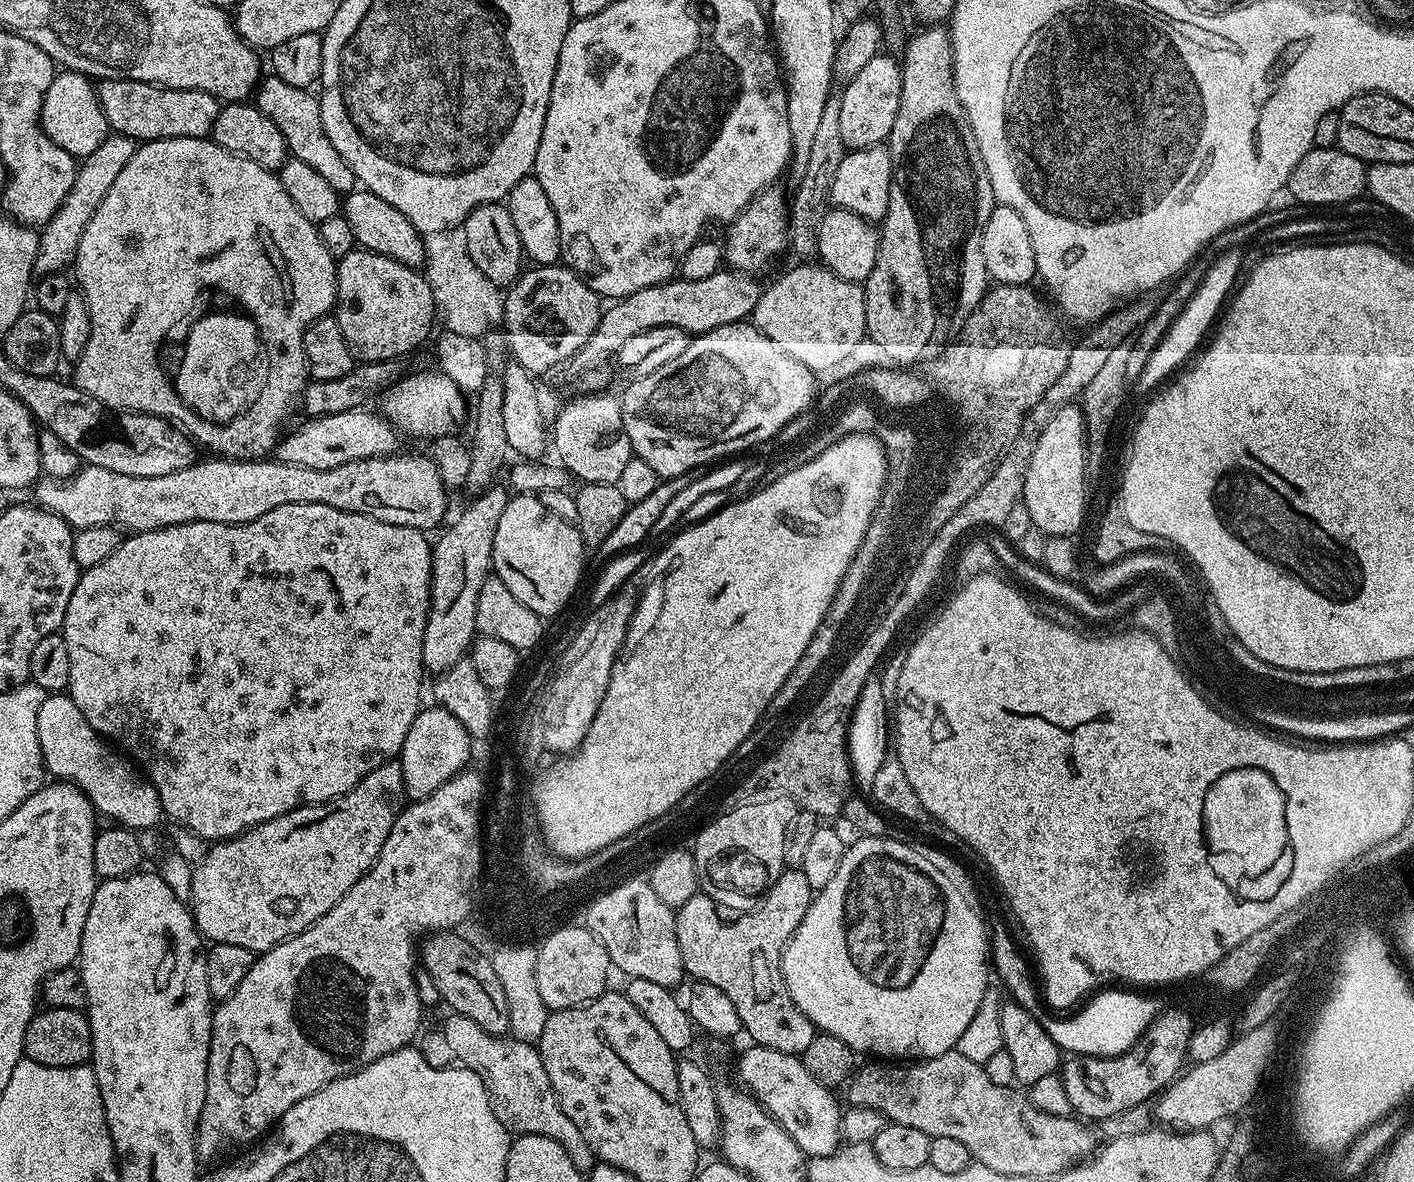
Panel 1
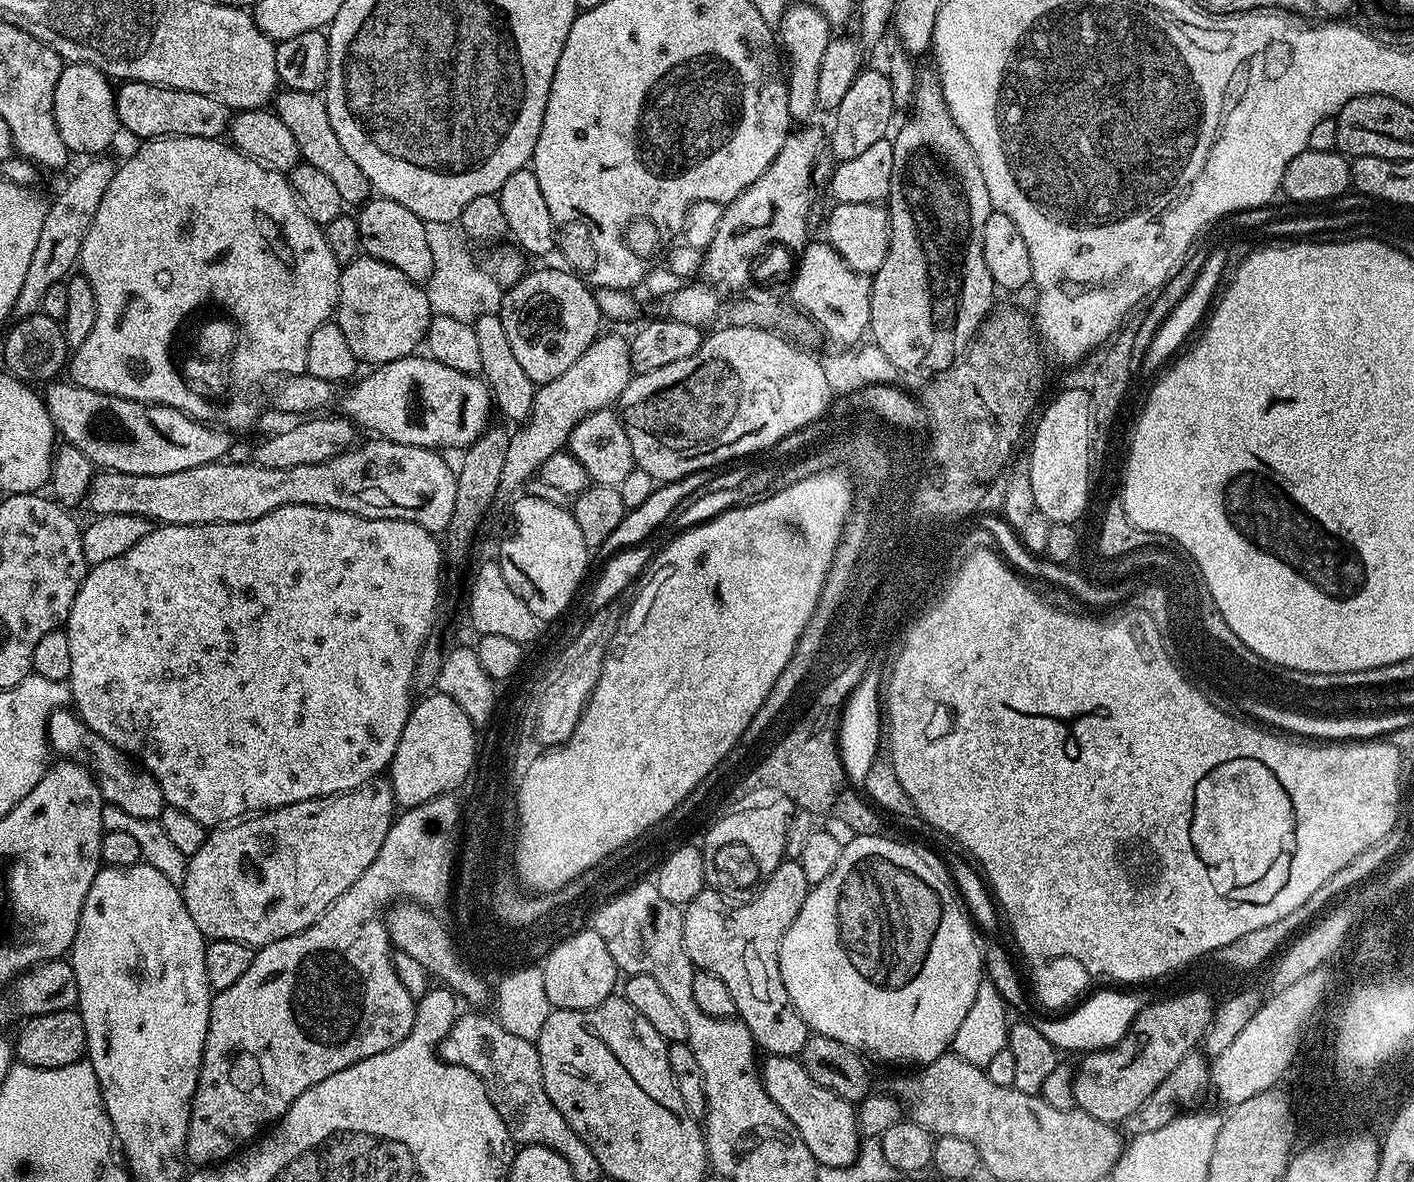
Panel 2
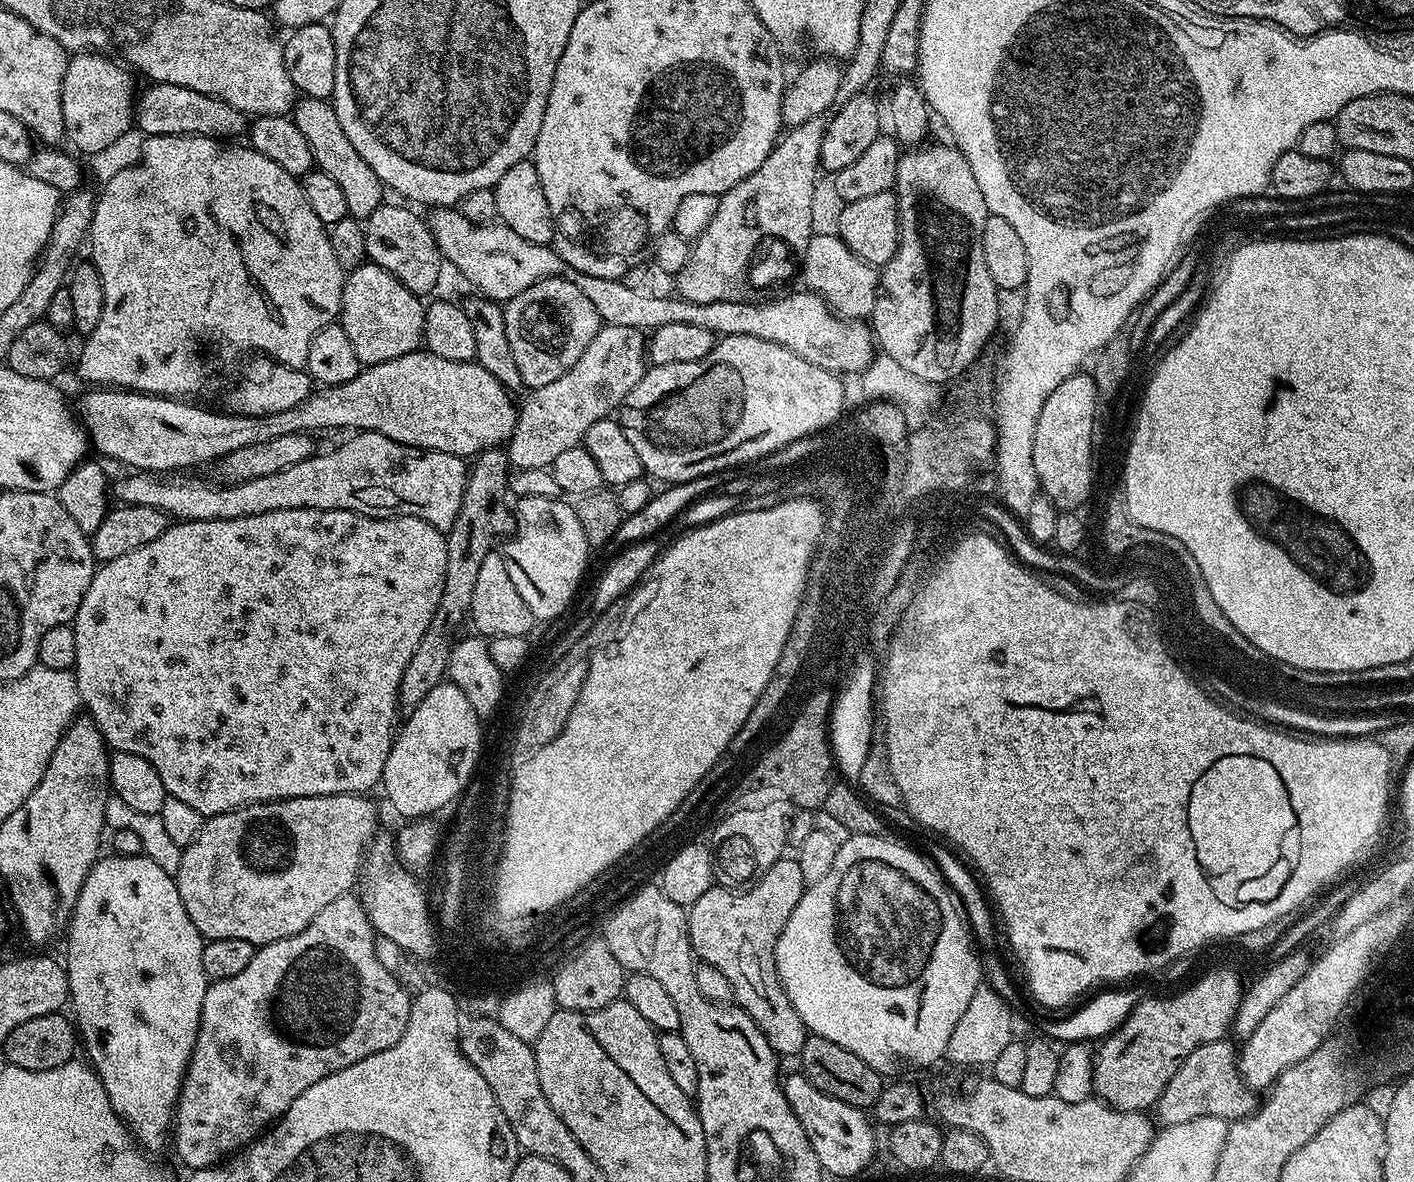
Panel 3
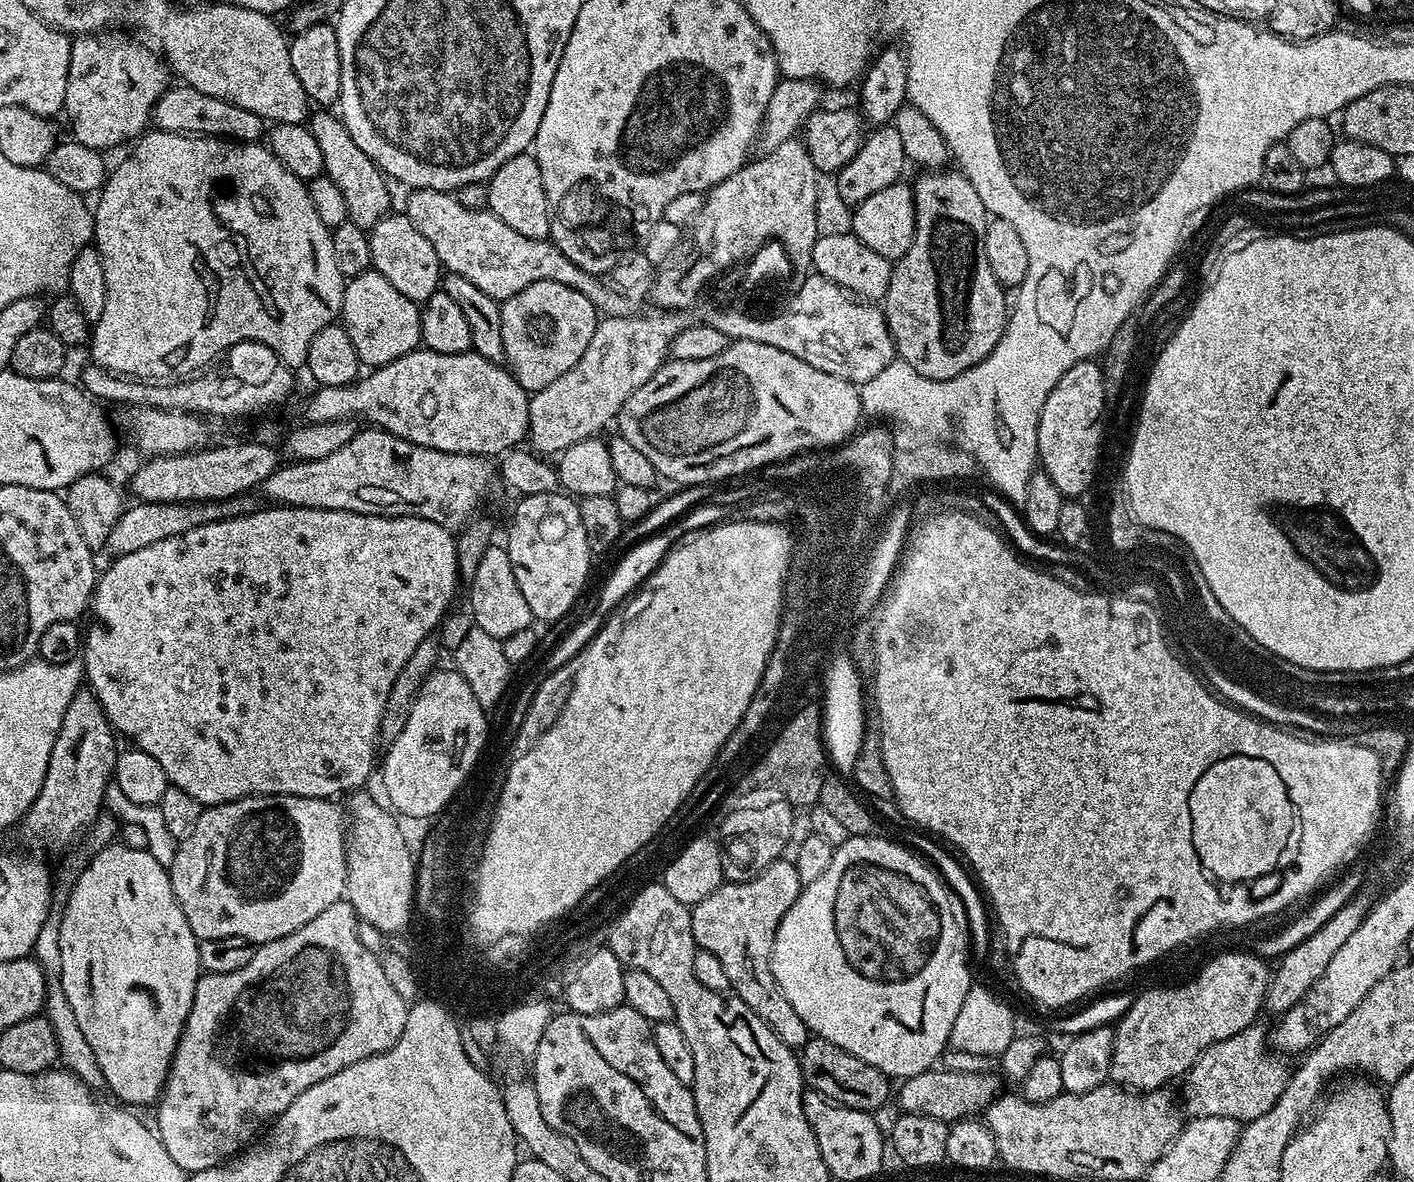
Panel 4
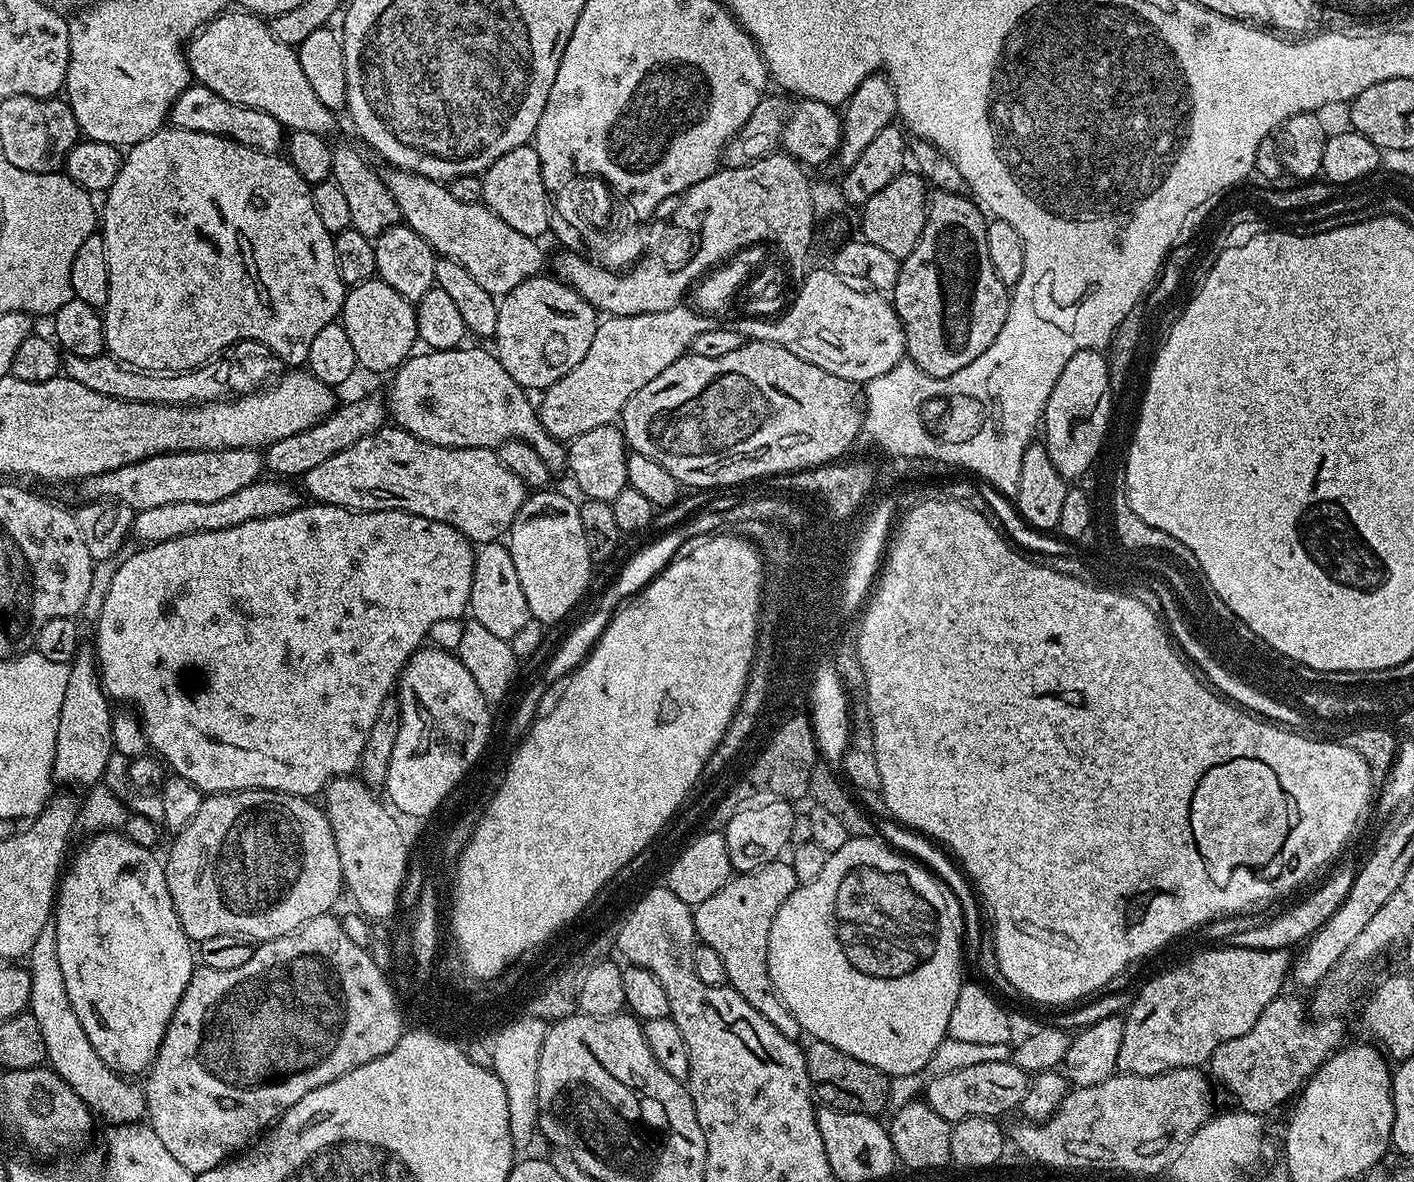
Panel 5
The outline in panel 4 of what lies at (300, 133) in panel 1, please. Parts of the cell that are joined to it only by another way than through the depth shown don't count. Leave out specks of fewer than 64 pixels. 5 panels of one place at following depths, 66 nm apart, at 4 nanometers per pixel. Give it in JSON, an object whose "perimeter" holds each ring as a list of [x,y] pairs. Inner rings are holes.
{"perimeter":[[[316,110],[307,121],[308,129],[318,138],[318,146],[322,149],[324,175],[329,176],[342,190],[348,207],[348,223],[370,230],[383,216],[389,215],[392,204],[392,192],[388,189],[389,181],[380,167],[369,156],[362,154],[362,149],[354,138],[350,138],[350,130],[346,130],[344,121],[332,110]]]}

